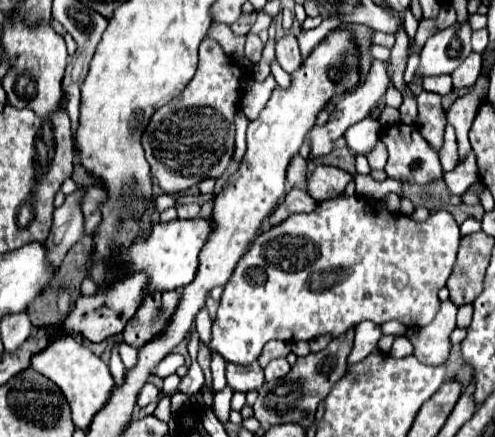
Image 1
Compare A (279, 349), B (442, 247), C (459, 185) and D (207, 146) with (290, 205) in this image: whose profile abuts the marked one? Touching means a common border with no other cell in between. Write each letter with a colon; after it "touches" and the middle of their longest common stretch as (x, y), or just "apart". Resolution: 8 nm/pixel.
A: apart
B: touches (293, 214)
C: apart
D: apart

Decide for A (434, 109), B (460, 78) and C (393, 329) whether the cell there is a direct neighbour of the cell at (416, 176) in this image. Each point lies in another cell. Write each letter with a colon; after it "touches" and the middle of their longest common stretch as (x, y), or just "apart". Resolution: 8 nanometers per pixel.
A: touches (424, 139)
B: apart
C: apart

